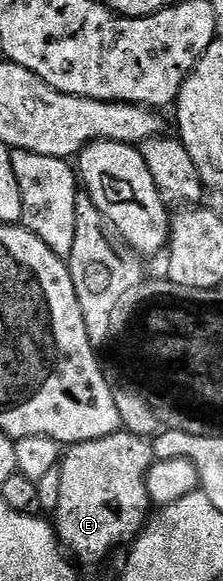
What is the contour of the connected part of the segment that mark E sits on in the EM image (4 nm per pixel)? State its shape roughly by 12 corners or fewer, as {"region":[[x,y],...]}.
{"region":[[152,444],[64,450],[55,532],[97,565],[151,516]]}

